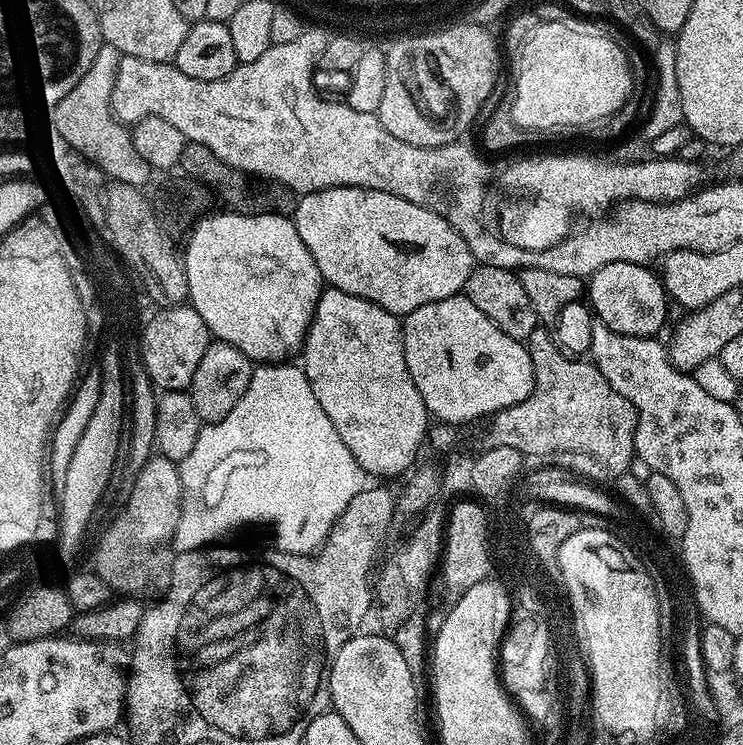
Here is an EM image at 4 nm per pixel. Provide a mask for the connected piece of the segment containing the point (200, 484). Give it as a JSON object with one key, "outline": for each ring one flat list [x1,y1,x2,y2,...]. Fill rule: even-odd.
{"outline":[[292,362,260,364,253,367,252,381,246,394,242,394,242,398,238,398,238,406,234,406,234,410,230,410,230,414,226,414,226,418,222,418,218,423,204,424,201,427,198,442,194,442,194,450,190,450,190,454,186,454,186,458,179,461,178,467,184,497,180,503,180,517,172,539,176,552,194,552,219,545,221,542,227,541,224,540,227,536,232,536,235,532,242,531,243,528,269,528,272,531,273,542,271,543,277,549,283,552,315,553,325,545,331,528,350,505,348,496,354,498,352,492,358,494,356,488,362,491,366,487,364,469,358,466,354,454,350,454,350,450,346,450,346,442,342,442,338,430,334,430,334,422,330,422,330,418,326,418,326,410,322,410,322,406,318,406,318,398,314,398,314,390,310,390,310,382,306,378,303,367,296,365,295,368]]}

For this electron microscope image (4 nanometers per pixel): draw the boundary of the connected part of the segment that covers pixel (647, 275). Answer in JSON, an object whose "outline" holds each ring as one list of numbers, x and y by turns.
{"outline":[[630,261,610,262,609,265,602,266,592,276,587,277,586,296,592,299,590,308,594,316,604,322,611,331,618,334,655,337,659,333,659,328,663,326,664,319,668,316,670,301,668,293,664,290,661,277,657,273,655,276,651,270,651,267]]}

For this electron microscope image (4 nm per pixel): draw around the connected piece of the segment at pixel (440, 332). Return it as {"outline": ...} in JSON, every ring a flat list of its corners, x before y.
{"outline":[[466,294,418,306,403,317,402,331,410,378,422,394,429,417,437,416,441,425,459,426,467,420,491,418,532,392,534,366,527,347,486,318]]}

